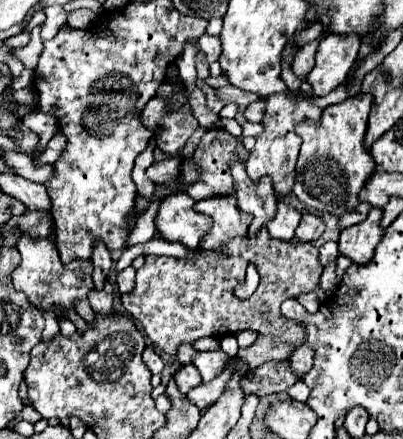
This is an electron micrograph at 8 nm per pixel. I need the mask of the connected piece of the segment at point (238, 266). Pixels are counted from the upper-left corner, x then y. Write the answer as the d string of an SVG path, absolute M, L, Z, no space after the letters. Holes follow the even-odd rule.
M263 226L255 238L233 238L227 254L231 258L223 262L209 262L203 258L187 260L171 256L147 256L145 264L137 270L135 288L127 294L121 294L121 304L139 324L143 324L149 340L167 354L175 354L179 344L193 344L203 336L219 338L239 330L253 330L259 334L259 338L253 342L253 346L239 354L243 362L255 370L269 360L287 360L291 348L303 344L305 330L297 322L285 320L279 312L279 306L283 300L301 292L317 290L319 276L323 272L319 264L319 250L308 242L273 239L266 226ZM249 262L255 262L261 274L261 286L251 298L241 300L234 296L233 288L243 282Z

